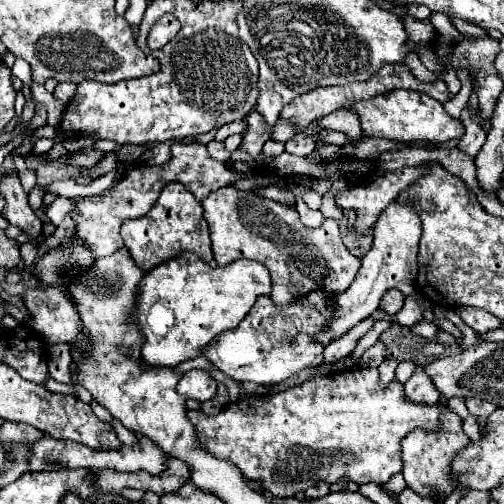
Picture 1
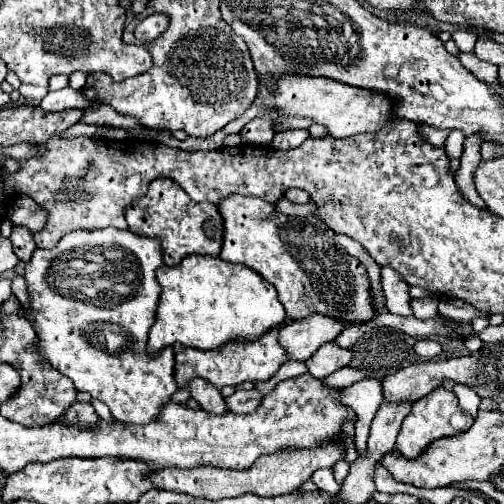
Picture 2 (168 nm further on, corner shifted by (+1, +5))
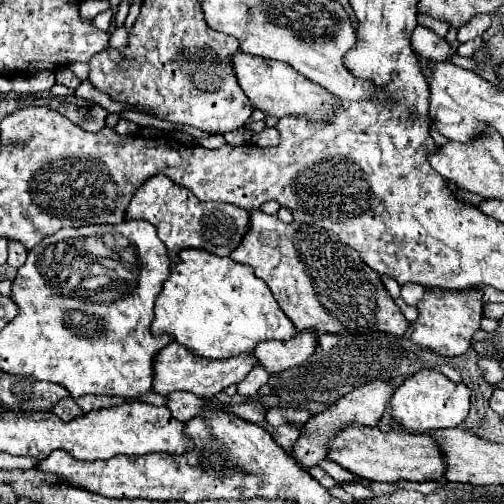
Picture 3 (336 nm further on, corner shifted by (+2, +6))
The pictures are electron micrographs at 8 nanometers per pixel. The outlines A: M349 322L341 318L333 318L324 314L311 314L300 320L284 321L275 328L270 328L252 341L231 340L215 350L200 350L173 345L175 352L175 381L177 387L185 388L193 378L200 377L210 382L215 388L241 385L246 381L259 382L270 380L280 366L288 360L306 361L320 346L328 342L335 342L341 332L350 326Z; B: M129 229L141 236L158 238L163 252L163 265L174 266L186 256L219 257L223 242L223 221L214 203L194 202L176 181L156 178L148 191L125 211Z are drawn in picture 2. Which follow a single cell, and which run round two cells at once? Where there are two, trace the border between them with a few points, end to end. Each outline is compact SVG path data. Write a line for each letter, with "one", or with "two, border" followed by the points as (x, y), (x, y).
A: two, border (289, 322), (279, 330), (277, 339), (291, 359)
B: one

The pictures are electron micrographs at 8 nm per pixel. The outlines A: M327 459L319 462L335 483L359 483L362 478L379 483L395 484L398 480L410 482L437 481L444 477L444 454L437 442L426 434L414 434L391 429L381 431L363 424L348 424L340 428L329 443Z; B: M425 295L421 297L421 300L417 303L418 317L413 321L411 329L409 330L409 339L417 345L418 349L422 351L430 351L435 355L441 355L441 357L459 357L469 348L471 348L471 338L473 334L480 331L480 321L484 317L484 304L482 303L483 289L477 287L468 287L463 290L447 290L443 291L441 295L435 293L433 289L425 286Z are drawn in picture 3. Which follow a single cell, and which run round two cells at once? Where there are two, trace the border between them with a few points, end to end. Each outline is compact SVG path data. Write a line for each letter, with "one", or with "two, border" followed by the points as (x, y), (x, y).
A: two, border (326, 459), (328, 458), (340, 464), (361, 478)
B: one

